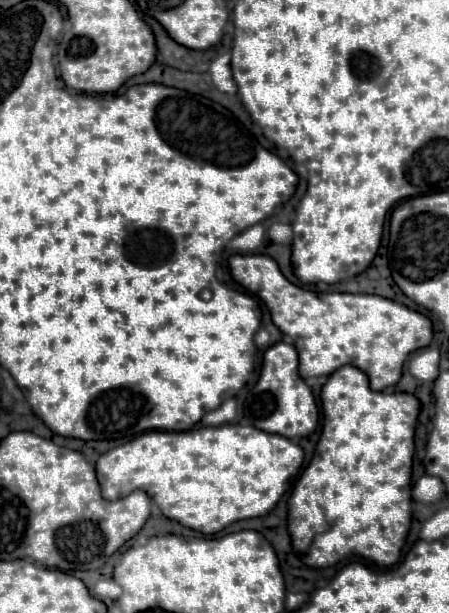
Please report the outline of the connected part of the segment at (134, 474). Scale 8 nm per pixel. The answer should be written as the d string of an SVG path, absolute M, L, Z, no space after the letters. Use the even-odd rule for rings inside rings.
M221 425L221 427L201 427L191 431L149 431L129 443L115 447L99 457L95 463L97 479L101 483L101 493L105 499L119 499L137 489L153 495L161 513L181 525L201 531L205 535L219 533L227 525L267 515L281 495L291 489L299 477L303 465L303 449L281 435L271 435L249 425Z

